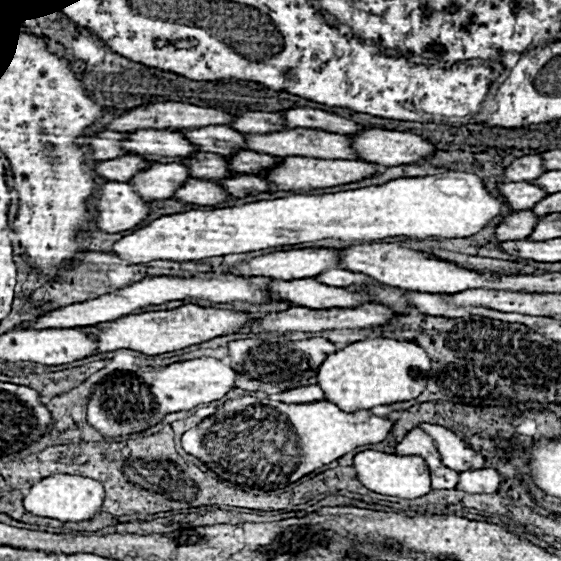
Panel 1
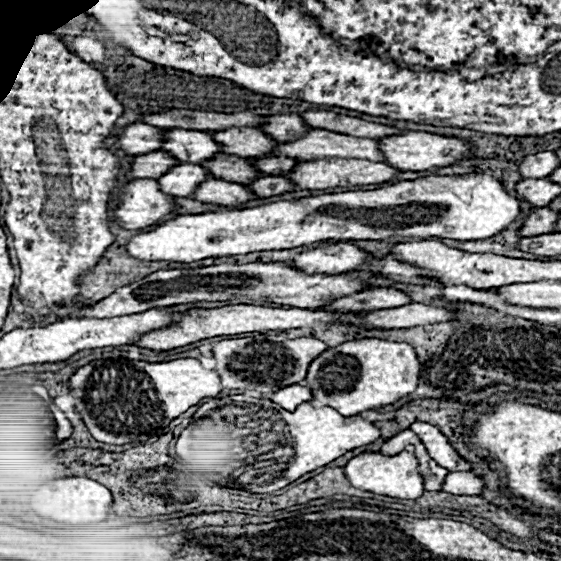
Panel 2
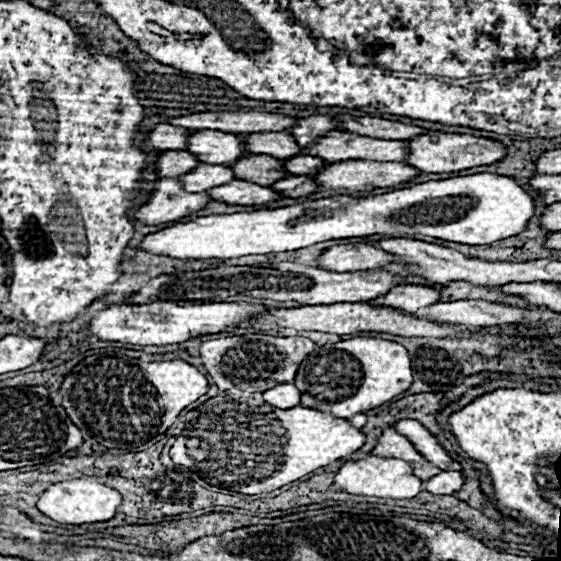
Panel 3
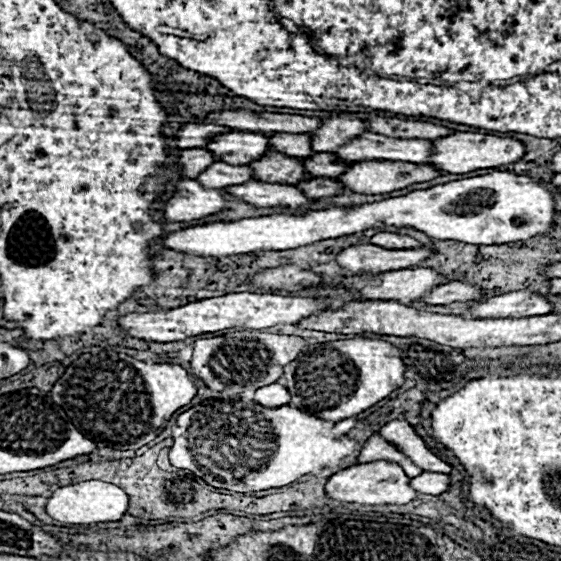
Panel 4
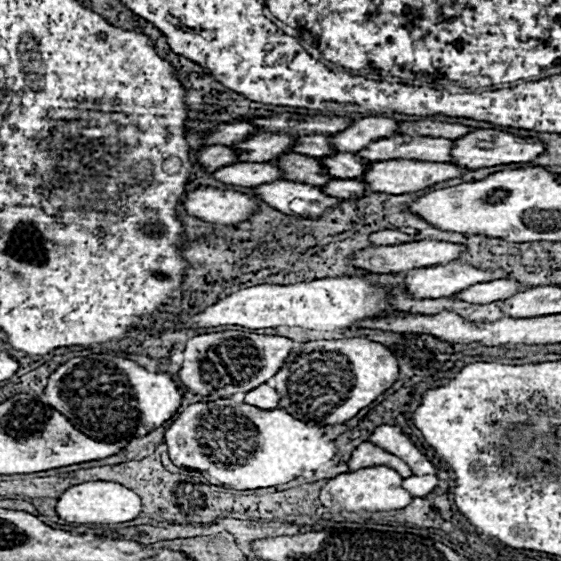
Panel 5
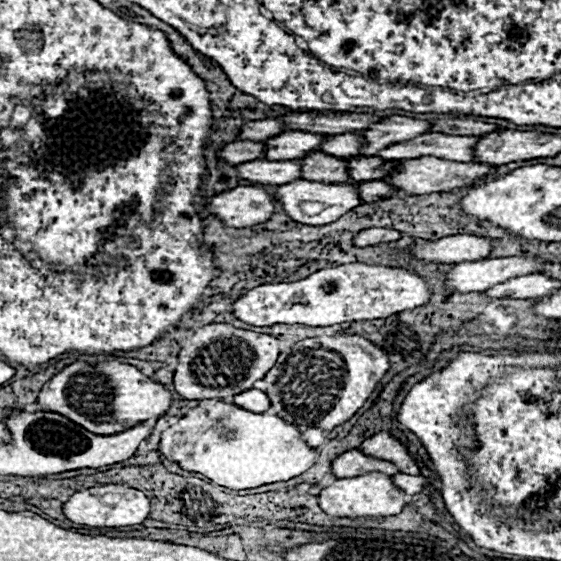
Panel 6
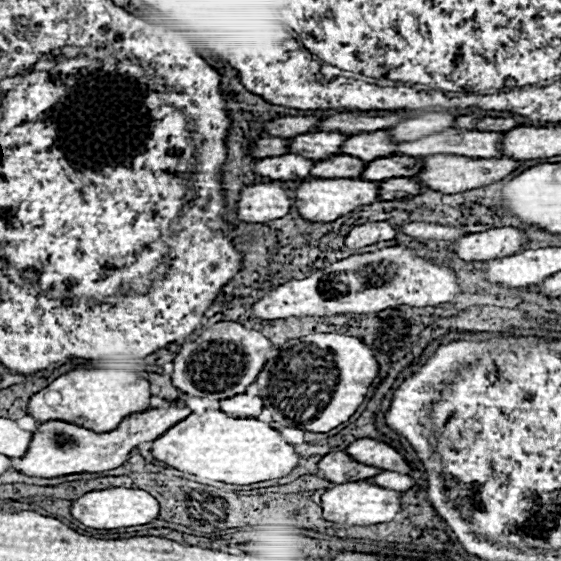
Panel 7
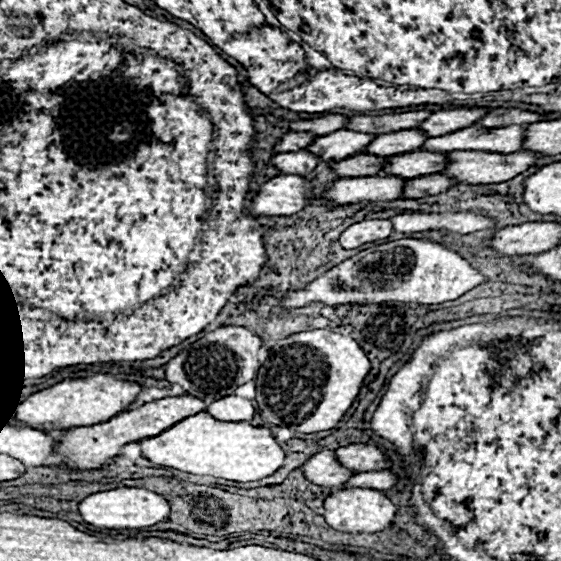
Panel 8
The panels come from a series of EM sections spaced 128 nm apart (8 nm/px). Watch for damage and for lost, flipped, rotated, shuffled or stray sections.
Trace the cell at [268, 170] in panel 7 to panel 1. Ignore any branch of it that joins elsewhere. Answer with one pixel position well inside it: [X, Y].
[161, 180]

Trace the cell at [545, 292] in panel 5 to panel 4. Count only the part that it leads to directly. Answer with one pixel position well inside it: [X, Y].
[515, 304]

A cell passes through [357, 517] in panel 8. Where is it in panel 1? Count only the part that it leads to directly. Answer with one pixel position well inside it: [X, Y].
[400, 476]

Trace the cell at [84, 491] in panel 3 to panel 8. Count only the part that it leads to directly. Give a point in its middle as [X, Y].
[135, 508]

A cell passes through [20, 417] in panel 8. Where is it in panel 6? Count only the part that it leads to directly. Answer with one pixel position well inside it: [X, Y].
[106, 398]

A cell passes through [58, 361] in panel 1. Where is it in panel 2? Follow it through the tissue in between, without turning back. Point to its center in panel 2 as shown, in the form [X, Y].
[38, 345]

